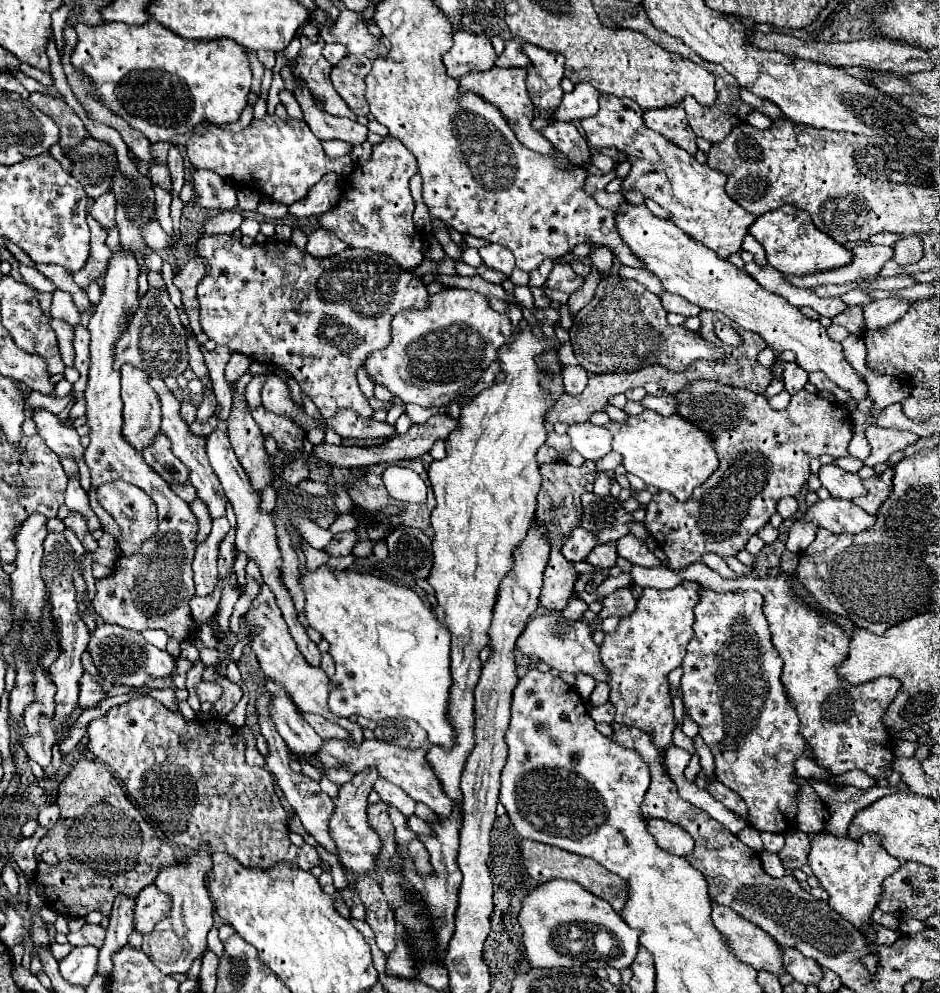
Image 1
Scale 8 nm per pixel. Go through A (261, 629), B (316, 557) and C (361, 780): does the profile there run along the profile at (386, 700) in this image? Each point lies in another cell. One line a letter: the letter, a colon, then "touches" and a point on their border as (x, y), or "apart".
A: touches (329, 706)
B: touches (316, 567)
C: apart

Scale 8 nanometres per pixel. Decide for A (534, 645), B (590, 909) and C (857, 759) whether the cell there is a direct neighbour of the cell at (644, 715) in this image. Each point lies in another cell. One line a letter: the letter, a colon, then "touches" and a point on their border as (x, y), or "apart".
A: touches (602, 664)
B: apart
C: touches (674, 585)

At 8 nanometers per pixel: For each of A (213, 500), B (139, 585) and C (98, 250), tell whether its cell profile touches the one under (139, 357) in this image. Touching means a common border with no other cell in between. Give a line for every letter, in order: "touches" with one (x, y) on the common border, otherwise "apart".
A: touches (156, 378)
B: touches (121, 336)
C: apart

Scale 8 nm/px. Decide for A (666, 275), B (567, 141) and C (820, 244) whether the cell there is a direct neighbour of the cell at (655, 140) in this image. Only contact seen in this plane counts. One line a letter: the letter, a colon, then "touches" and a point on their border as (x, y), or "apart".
A: touches (697, 240)
B: touches (585, 138)
C: touches (751, 224)

